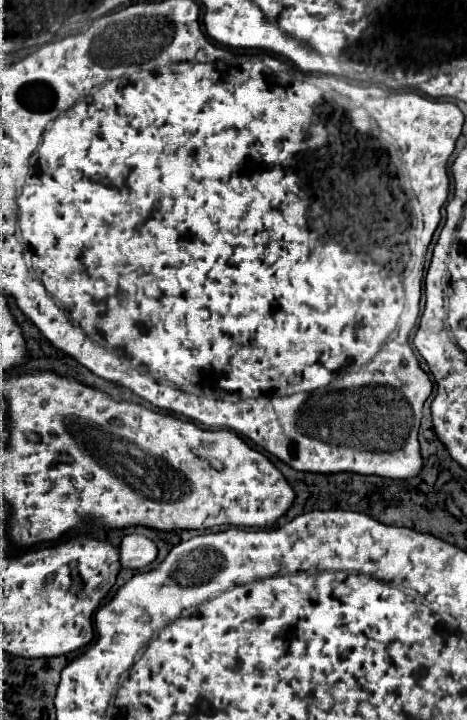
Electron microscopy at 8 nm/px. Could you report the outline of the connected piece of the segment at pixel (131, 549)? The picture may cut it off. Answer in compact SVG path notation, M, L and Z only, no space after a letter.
M128 534L122 538L120 542L120 566L122 568L132 568L132 570L140 570L150 566L156 560L158 548L156 544L140 534Z

